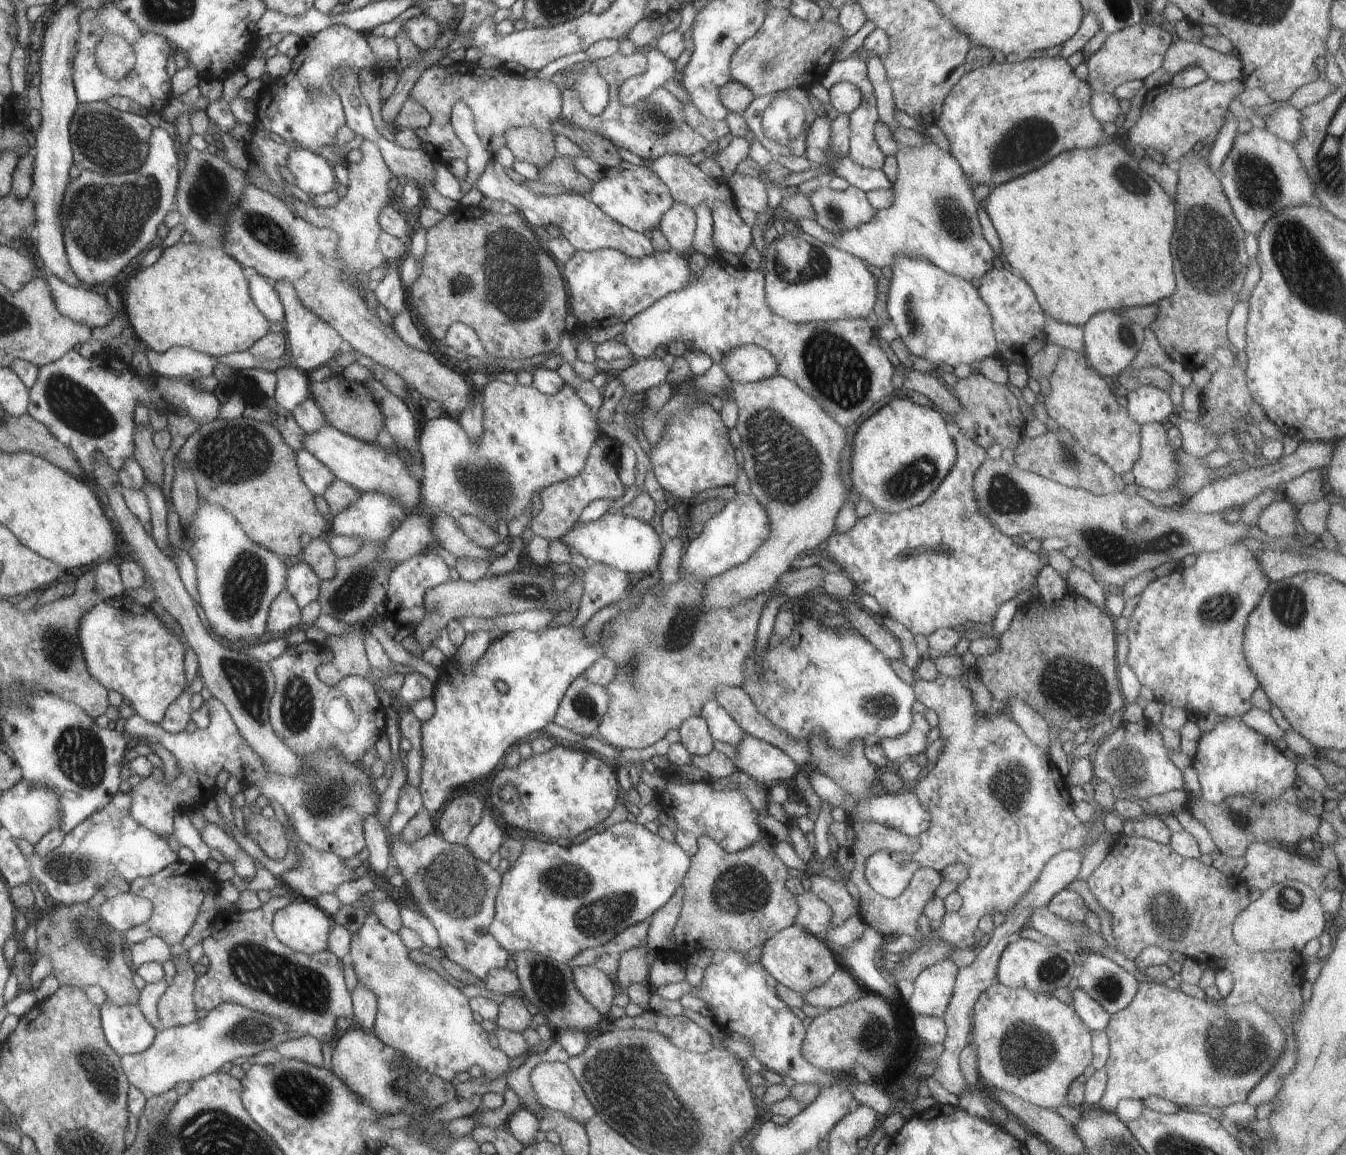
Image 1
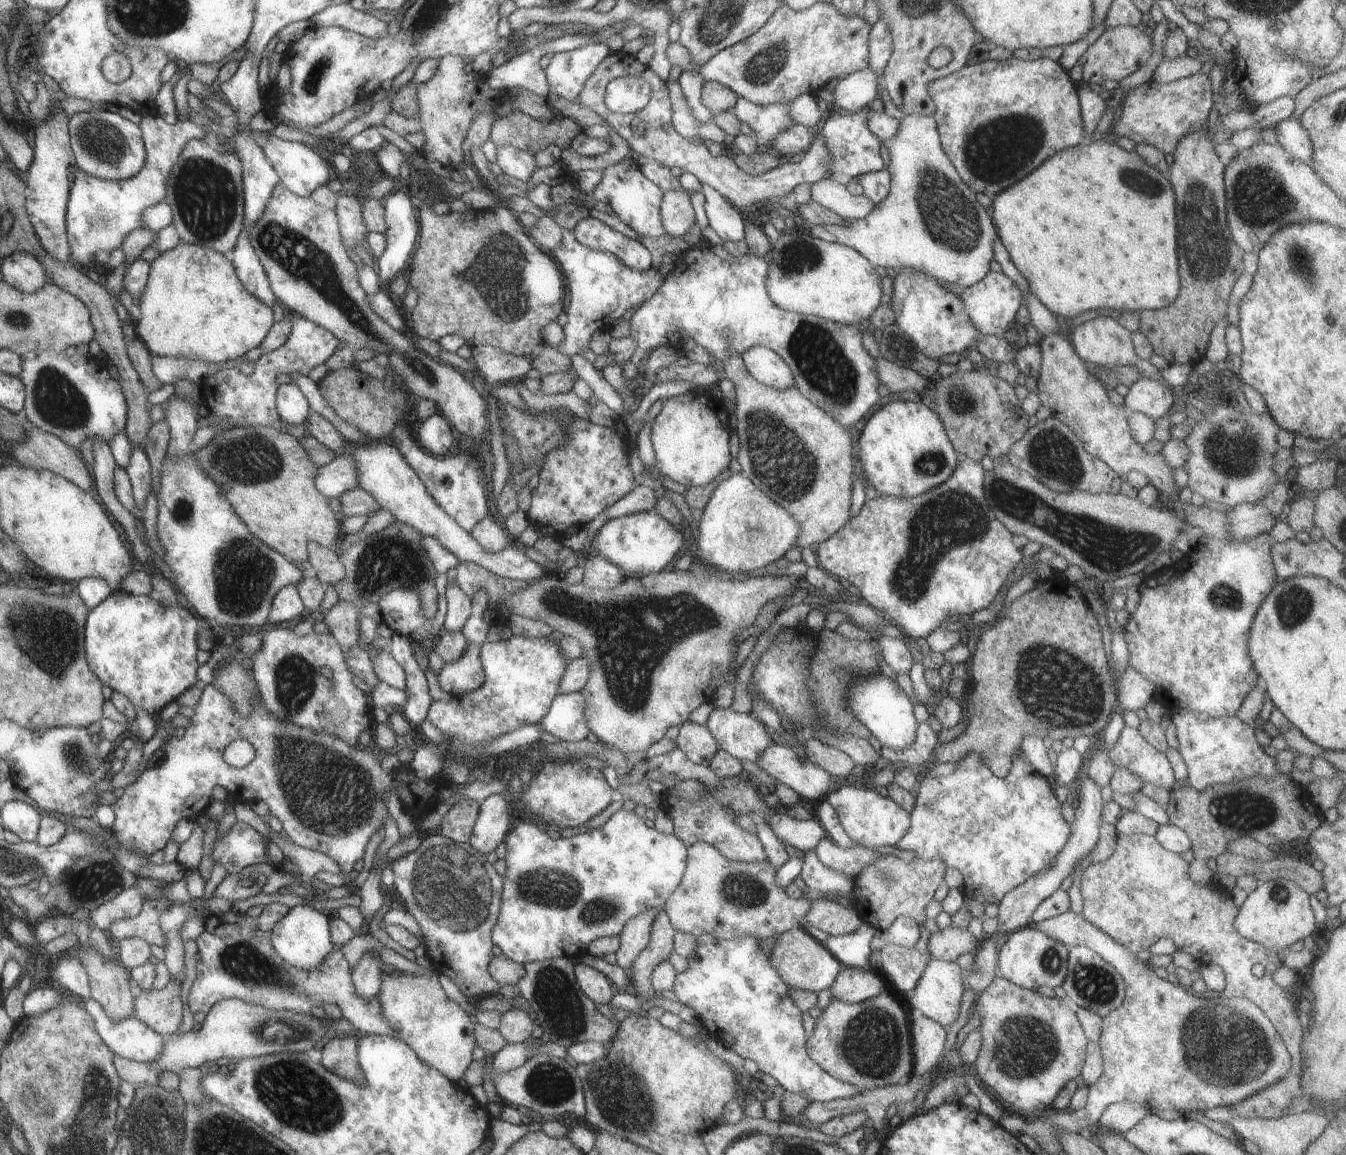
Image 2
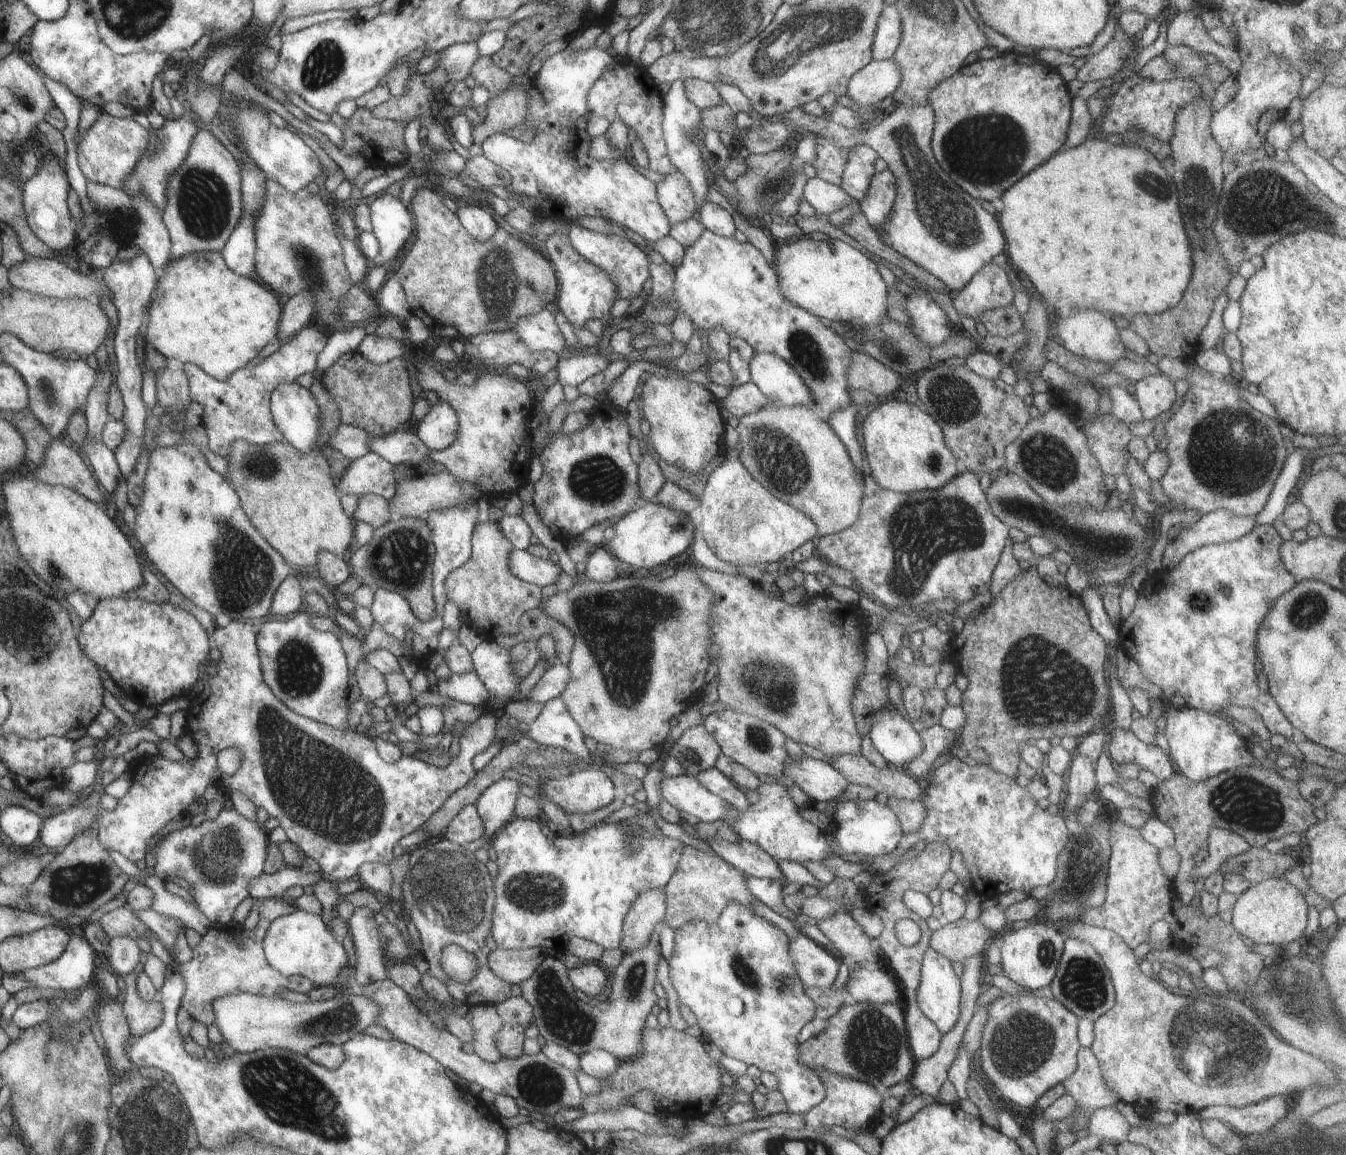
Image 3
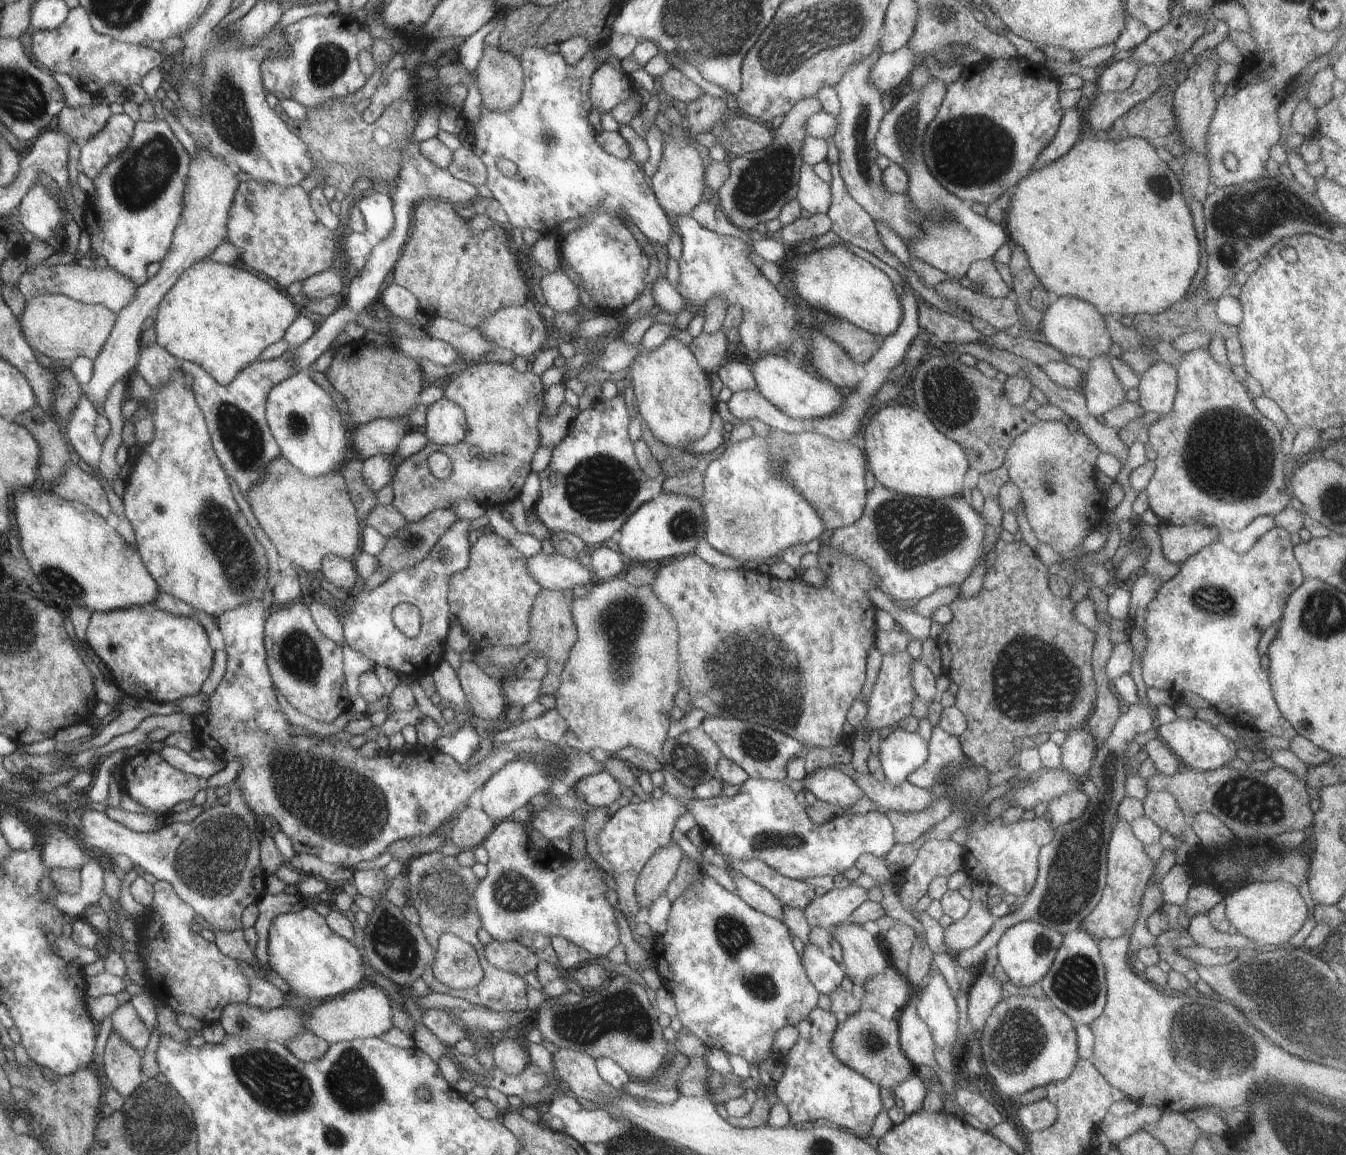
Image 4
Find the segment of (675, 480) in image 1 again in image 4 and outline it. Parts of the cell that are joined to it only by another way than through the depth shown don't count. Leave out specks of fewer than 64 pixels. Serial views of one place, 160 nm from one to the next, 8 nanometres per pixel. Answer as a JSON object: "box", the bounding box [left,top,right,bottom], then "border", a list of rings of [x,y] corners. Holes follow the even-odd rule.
{"box":[629,337,714,452],"border":[[[670,337],[655,350],[642,349],[629,369],[636,395],[635,404],[638,404],[635,414],[650,428],[657,441],[672,447],[675,452],[681,452],[706,436],[712,424],[714,402],[708,376],[689,346]]]}

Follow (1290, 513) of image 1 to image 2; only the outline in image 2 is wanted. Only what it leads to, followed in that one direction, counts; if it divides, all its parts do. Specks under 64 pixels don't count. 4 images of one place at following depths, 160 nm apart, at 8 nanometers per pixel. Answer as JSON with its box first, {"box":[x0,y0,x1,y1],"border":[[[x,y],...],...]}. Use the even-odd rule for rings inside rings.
{"box":[1224,502,1282,540],"border":[[[1260,502],[1258,503],[1244,503],[1243,505],[1236,505],[1230,510],[1224,511],[1229,518],[1229,534],[1232,538],[1239,540],[1251,539],[1260,535],[1268,535],[1278,521],[1282,518],[1277,518]]]}

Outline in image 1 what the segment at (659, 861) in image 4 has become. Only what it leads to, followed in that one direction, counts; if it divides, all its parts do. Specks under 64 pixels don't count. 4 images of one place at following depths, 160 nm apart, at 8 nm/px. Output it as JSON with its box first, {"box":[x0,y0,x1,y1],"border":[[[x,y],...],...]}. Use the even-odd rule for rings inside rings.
{"box":[614,943,651,992],"border":[[[646,943],[620,955],[617,973],[614,976],[619,982],[622,992],[627,992],[628,986],[633,982],[640,984],[648,979],[651,960],[650,950]]]}

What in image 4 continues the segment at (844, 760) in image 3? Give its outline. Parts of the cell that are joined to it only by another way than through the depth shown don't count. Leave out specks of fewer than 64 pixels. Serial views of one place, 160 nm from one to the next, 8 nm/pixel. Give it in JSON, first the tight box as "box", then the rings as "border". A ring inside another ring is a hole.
{"box":[854,771,937,812],"border":[[[858,771],[854,772],[854,780],[863,794],[873,800],[883,812],[918,812],[937,799],[929,789],[920,788],[908,780],[893,785],[888,779],[880,782],[872,773]]]}

